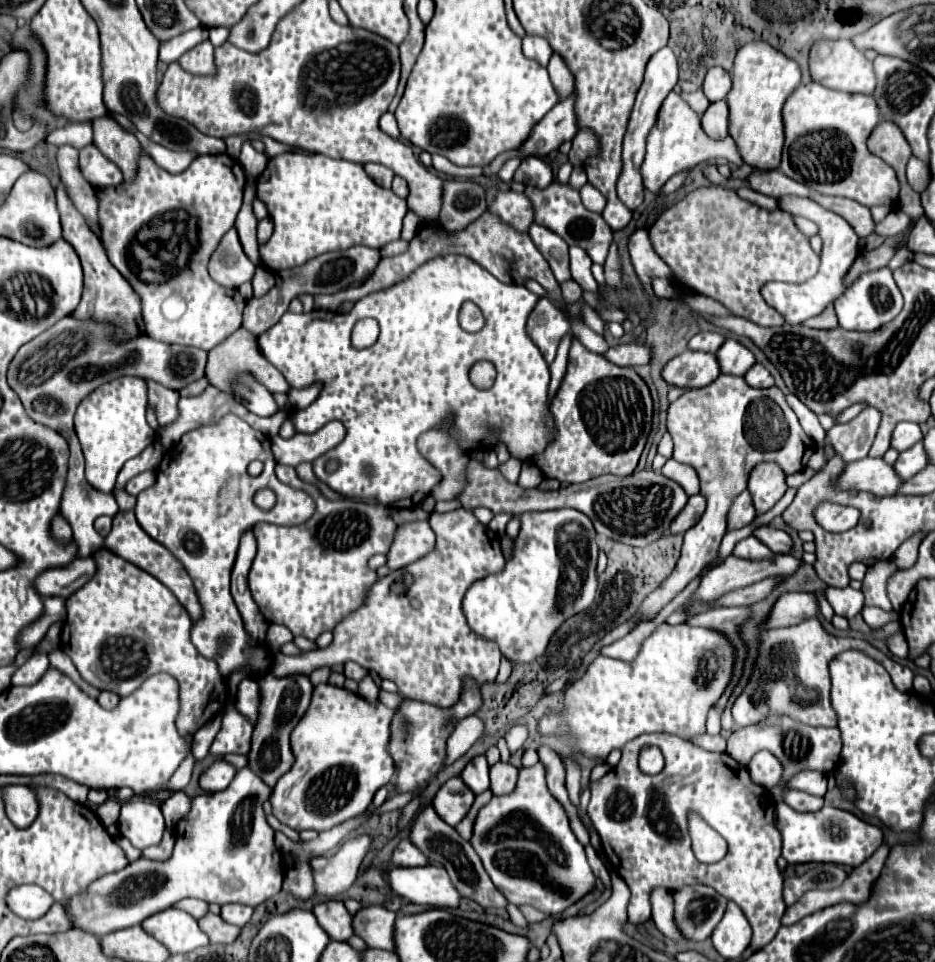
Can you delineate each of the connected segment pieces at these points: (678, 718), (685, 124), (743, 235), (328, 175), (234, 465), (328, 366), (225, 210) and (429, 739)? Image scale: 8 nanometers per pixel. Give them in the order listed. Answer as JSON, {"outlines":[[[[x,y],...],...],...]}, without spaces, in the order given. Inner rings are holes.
{"outlines":[[[[661,623],[631,663],[611,657],[589,663],[585,675],[565,691],[563,707],[547,713],[537,731],[543,737],[569,739],[573,753],[597,761],[605,761],[613,749],[623,749],[641,733],[665,731],[693,741],[705,733],[707,713],[731,683],[733,665],[733,645],[721,631]]],[[[671,91],[665,97],[665,101],[659,109],[657,121],[647,135],[647,153],[641,163],[641,177],[643,177],[645,187],[653,193],[659,193],[661,185],[667,179],[671,179],[673,175],[681,173],[683,169],[691,169],[697,163],[707,163],[713,159],[727,159],[729,163],[735,163],[739,167],[745,163],[731,137],[721,139],[721,141],[709,139],[705,135],[705,131],[701,129],[701,117],[683,101],[683,97],[679,93]]],[[[703,187],[703,189],[697,189],[697,191],[693,191],[693,193],[689,193],[681,203],[677,203],[675,207],[671,207],[671,209],[667,209],[665,213],[663,213],[663,217],[659,217],[657,221],[655,221],[655,227],[651,227],[649,229],[649,237],[651,237],[651,243],[653,243],[653,249],[655,249],[655,253],[673,269],[673,273],[675,273],[675,277],[685,285],[685,287],[689,287],[689,289],[695,289],[697,293],[701,293],[701,295],[709,295],[709,297],[713,297],[713,299],[717,299],[717,301],[721,301],[725,307],[729,307],[731,311],[733,311],[733,315],[739,315],[739,317],[747,317],[747,319],[751,319],[751,321],[755,321],[755,323],[759,323],[759,325],[779,325],[779,323],[783,323],[783,317],[773,309],[773,307],[769,307],[767,303],[765,303],[765,299],[761,297],[761,293],[759,293],[759,289],[767,283],[767,281],[785,281],[785,283],[805,283],[807,279],[811,279],[811,277],[815,277],[815,273],[819,271],[819,263],[821,263],[821,259],[819,259],[819,255],[811,249],[811,245],[807,243],[807,237],[793,225],[793,219],[791,219],[791,215],[789,213],[785,213],[785,211],[765,211],[763,207],[757,207],[755,203],[751,203],[751,201],[747,201],[747,199],[741,199],[733,189],[725,189],[725,187]]],[[[283,153],[271,157],[265,171],[257,179],[257,195],[261,197],[263,203],[267,203],[269,215],[273,217],[275,223],[271,239],[259,247],[261,265],[275,273],[299,267],[309,259],[335,249],[347,249],[353,245],[383,247],[389,241],[401,237],[401,223],[407,213],[407,203],[401,197],[397,197],[391,189],[377,185],[365,173],[363,165],[351,161],[335,161],[319,153]]],[[[225,415],[215,427],[199,427],[183,435],[179,449],[171,447],[171,451],[165,453],[157,469],[155,485],[137,495],[135,517],[139,525],[185,565],[199,591],[203,619],[193,625],[191,641],[199,653],[213,659],[227,677],[245,663],[251,665],[253,675],[263,675],[271,667],[271,651],[267,645],[249,649],[249,637],[229,593],[229,575],[241,535],[261,521],[301,525],[315,511],[315,507],[311,507],[311,497],[283,485],[273,469],[275,459],[271,455],[269,439],[237,415]],[[253,459],[265,463],[259,477],[247,473],[247,465]],[[261,487],[271,487],[277,493],[277,505],[271,511],[263,511],[253,503],[253,495]]],[[[445,255],[445,257],[439,257],[439,259],[431,261],[429,265],[419,267],[419,271],[415,271],[415,275],[409,275],[403,283],[397,283],[395,287],[389,287],[387,291],[377,291],[375,295],[367,295],[365,299],[359,299],[349,313],[329,313],[329,311],[319,311],[319,309],[315,309],[315,311],[297,315],[297,313],[287,311],[277,325],[273,325],[269,331],[265,331],[265,333],[257,339],[257,341],[259,341],[259,349],[261,349],[261,353],[267,351],[267,355],[263,355],[263,357],[265,357],[269,363],[271,363],[273,359],[279,361],[279,355],[283,355],[283,351],[287,351],[289,357],[293,355],[293,357],[297,359],[297,363],[299,363],[299,365],[297,365],[297,367],[299,367],[299,373],[297,373],[297,375],[285,375],[285,377],[295,377],[295,381],[299,381],[299,383],[293,383],[295,387],[307,387],[307,385],[311,385],[311,383],[315,383],[315,381],[323,381],[323,393],[321,393],[321,399],[319,399],[319,401],[323,401],[323,399],[327,401],[327,399],[329,399],[329,405],[319,405],[319,403],[317,403],[317,405],[309,405],[307,409],[297,409],[297,411],[293,411],[293,413],[291,413],[291,421],[293,421],[295,429],[297,429],[299,433],[313,433],[313,431],[321,429],[327,421],[333,421],[333,419],[341,421],[341,423],[345,425],[345,429],[347,429],[345,443],[339,443],[339,447],[335,447],[333,451],[329,451],[327,457],[319,457],[313,462],[313,471],[316,477],[326,485],[329,485],[333,491],[343,493],[345,497],[373,497],[373,499],[377,499],[381,505],[387,505],[387,507],[399,507],[399,505],[409,503],[409,501],[411,501],[411,503],[417,503],[415,497],[425,499],[425,497],[431,493],[431,489],[441,481],[441,471],[435,469],[435,467],[419,453],[419,449],[417,449],[417,437],[419,437],[421,433],[429,431],[431,427],[439,425],[441,419],[443,419],[449,411],[455,413],[455,433],[457,433],[457,437],[463,441],[463,445],[465,445],[467,449],[477,449],[477,447],[479,447],[479,439],[483,439],[483,437],[487,435],[489,427],[495,425],[495,427],[501,429],[501,443],[505,443],[512,457],[527,461],[527,459],[531,459],[535,453],[543,451],[543,447],[549,443],[549,439],[551,439],[551,435],[553,435],[553,419],[551,419],[551,413],[549,413],[549,409],[547,409],[549,365],[545,363],[539,347],[531,341],[531,337],[529,337],[529,333],[527,333],[527,327],[525,327],[525,325],[527,325],[527,317],[531,315],[531,311],[535,309],[535,305],[537,305],[539,299],[541,299],[539,295],[531,293],[531,291],[529,291],[527,287],[523,287],[523,285],[505,285],[505,283],[501,283],[499,279],[495,279],[491,273],[487,273],[483,267],[479,267],[475,261],[471,261],[471,259],[467,259],[467,257],[461,257],[461,255]],[[467,299],[473,301],[475,305],[479,305],[479,309],[483,311],[483,317],[485,317],[485,325],[483,325],[483,329],[477,331],[477,333],[467,333],[467,331],[463,331],[463,329],[459,327],[459,321],[457,321],[459,307],[461,307]],[[367,317],[371,317],[371,319],[375,319],[375,321],[379,323],[379,327],[381,327],[379,339],[377,339],[377,343],[375,343],[373,347],[369,347],[369,349],[355,349],[355,347],[351,345],[351,331],[353,331],[353,327],[355,327],[357,321],[367,319]],[[479,359],[487,359],[487,361],[495,363],[495,367],[497,367],[495,385],[493,385],[491,389],[485,389],[485,391],[473,387],[471,381],[469,381],[469,377],[467,377],[467,375],[469,375],[469,367],[471,367],[475,361],[479,361]],[[328,461],[337,461],[337,465],[339,465],[338,469],[333,471],[333,473],[329,473],[329,471],[326,471],[324,468]],[[365,465],[371,465],[371,467],[373,467],[373,473],[371,473],[371,475],[365,475]]],[[[143,153],[143,167],[139,167],[139,179],[135,183],[123,182],[116,188],[97,191],[101,241],[107,249],[109,261],[141,297],[145,331],[153,339],[193,345],[209,351],[241,327],[241,313],[245,307],[243,295],[237,289],[229,291],[227,287],[215,283],[207,271],[207,263],[221,237],[235,225],[243,203],[243,187],[245,175],[241,165],[225,153],[199,155],[183,173],[177,175],[157,167],[149,155]],[[235,169],[239,171],[239,179],[233,173]],[[157,215],[163,215],[163,221],[161,217],[157,219]],[[133,245],[137,247],[137,257],[143,257],[145,267],[163,267],[161,279],[145,283],[139,273],[132,271]],[[165,247],[171,247],[175,255],[187,255],[187,261],[165,253]],[[179,265],[183,265],[183,269],[177,271]]],[[[471,687],[471,691],[467,691],[467,695],[463,695],[463,699],[459,699],[459,703],[449,709],[405,699],[403,711],[397,711],[393,717],[391,743],[389,743],[391,757],[395,759],[395,763],[399,763],[399,775],[395,775],[397,793],[415,791],[421,783],[425,783],[433,773],[439,771],[441,763],[445,761],[447,737],[451,735],[451,731],[459,719],[475,713],[475,707],[479,707],[479,695],[481,695],[479,687]]]]}

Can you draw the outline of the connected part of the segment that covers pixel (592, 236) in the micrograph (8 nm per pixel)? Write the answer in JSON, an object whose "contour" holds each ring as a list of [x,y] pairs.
{"contour":[[[553,179],[545,189],[527,185],[525,193],[529,195],[529,199],[535,207],[535,223],[555,231],[567,245],[579,245],[581,249],[585,249],[589,253],[589,257],[593,259],[593,263],[599,263],[599,265],[605,263],[609,245],[613,241],[613,231],[603,221],[601,213],[593,213],[593,211],[585,209],[577,189],[573,189],[569,183],[559,183],[557,179]]]}

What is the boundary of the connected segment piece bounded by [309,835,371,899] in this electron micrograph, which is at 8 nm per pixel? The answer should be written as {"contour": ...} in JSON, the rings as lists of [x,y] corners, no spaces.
{"contour":[[[357,835],[343,843],[343,847],[333,857],[313,857],[309,865],[313,869],[315,893],[323,899],[337,899],[341,893],[349,891],[357,879],[357,869],[369,851],[371,839]]]}

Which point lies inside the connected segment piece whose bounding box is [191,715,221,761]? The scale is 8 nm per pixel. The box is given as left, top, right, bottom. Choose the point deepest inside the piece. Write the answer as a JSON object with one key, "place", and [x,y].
{"place":[202,740]}

